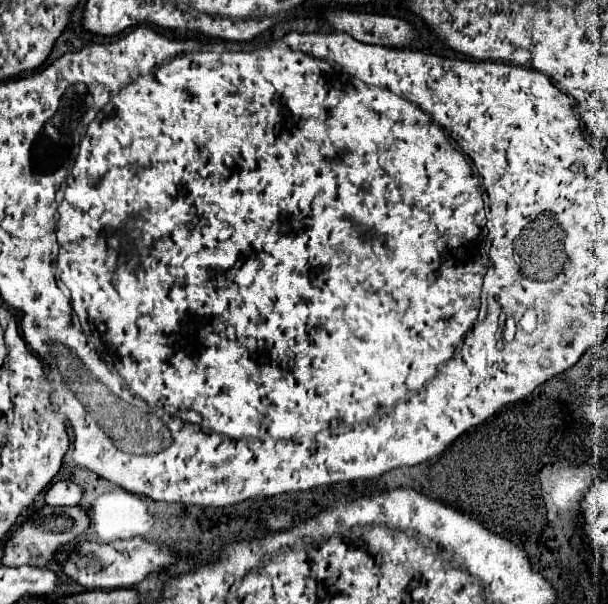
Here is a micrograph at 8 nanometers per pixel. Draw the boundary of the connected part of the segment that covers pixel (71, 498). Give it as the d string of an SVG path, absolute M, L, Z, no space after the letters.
M56 481L46 491L46 505L48 507L74 507L82 499L82 489L72 481Z

